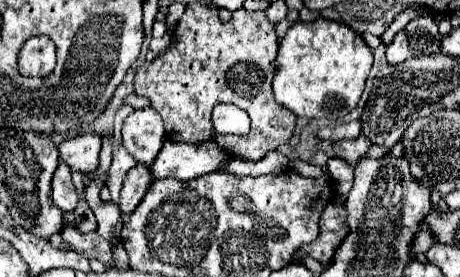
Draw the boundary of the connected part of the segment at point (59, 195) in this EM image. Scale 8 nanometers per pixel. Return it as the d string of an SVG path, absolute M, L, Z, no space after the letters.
M60 161L54 179L52 179L52 201L66 213L72 213L78 205L78 193L72 185L70 169Z

